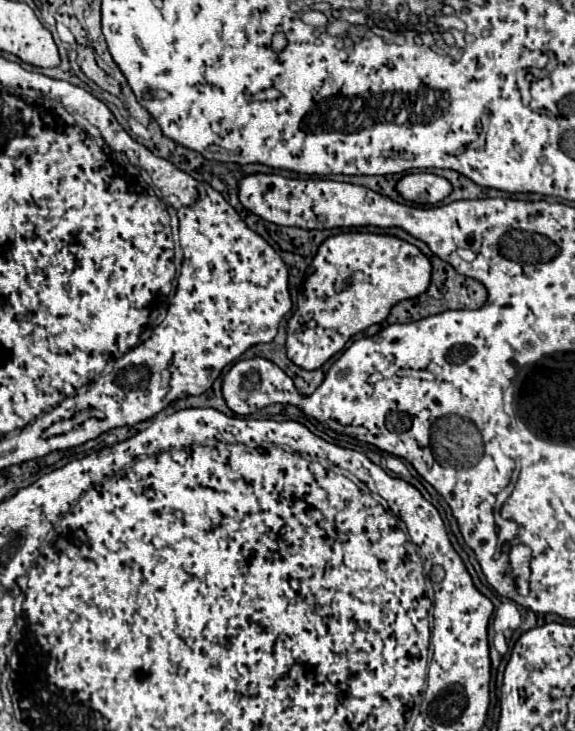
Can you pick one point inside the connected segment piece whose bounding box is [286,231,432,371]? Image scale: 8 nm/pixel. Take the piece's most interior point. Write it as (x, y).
(357, 278)

